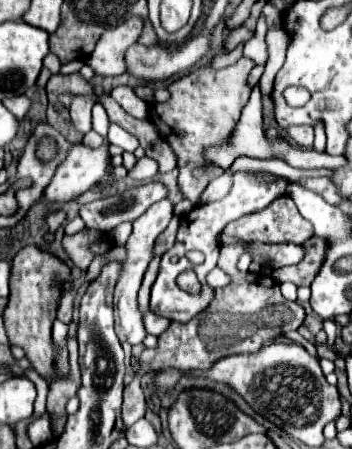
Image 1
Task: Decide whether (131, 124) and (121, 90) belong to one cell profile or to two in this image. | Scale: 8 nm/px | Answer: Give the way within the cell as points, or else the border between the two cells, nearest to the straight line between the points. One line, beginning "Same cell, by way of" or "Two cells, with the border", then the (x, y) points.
Two cells, with the border (111, 93), (111, 96), (126, 113), (136, 117), (136, 119), (149, 119)

